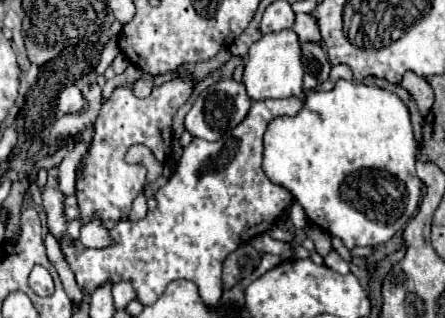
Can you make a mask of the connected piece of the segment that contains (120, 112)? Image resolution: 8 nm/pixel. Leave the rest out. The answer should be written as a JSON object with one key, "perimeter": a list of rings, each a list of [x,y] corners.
{"perimeter":[[[181,73],[179,77],[163,83],[161,87],[153,87],[151,95],[147,99],[135,97],[133,89],[129,85],[117,87],[113,95],[103,103],[101,113],[95,123],[95,135],[91,151],[83,157],[83,179],[77,181],[77,199],[81,209],[81,223],[87,223],[93,213],[101,215],[103,219],[115,219],[123,221],[129,217],[133,199],[143,191],[145,185],[145,173],[147,169],[143,165],[127,165],[125,153],[131,145],[141,143],[151,149],[155,159],[165,165],[171,157],[171,141],[173,141],[173,119],[177,109],[189,99],[193,91],[193,77],[187,73]]]}

